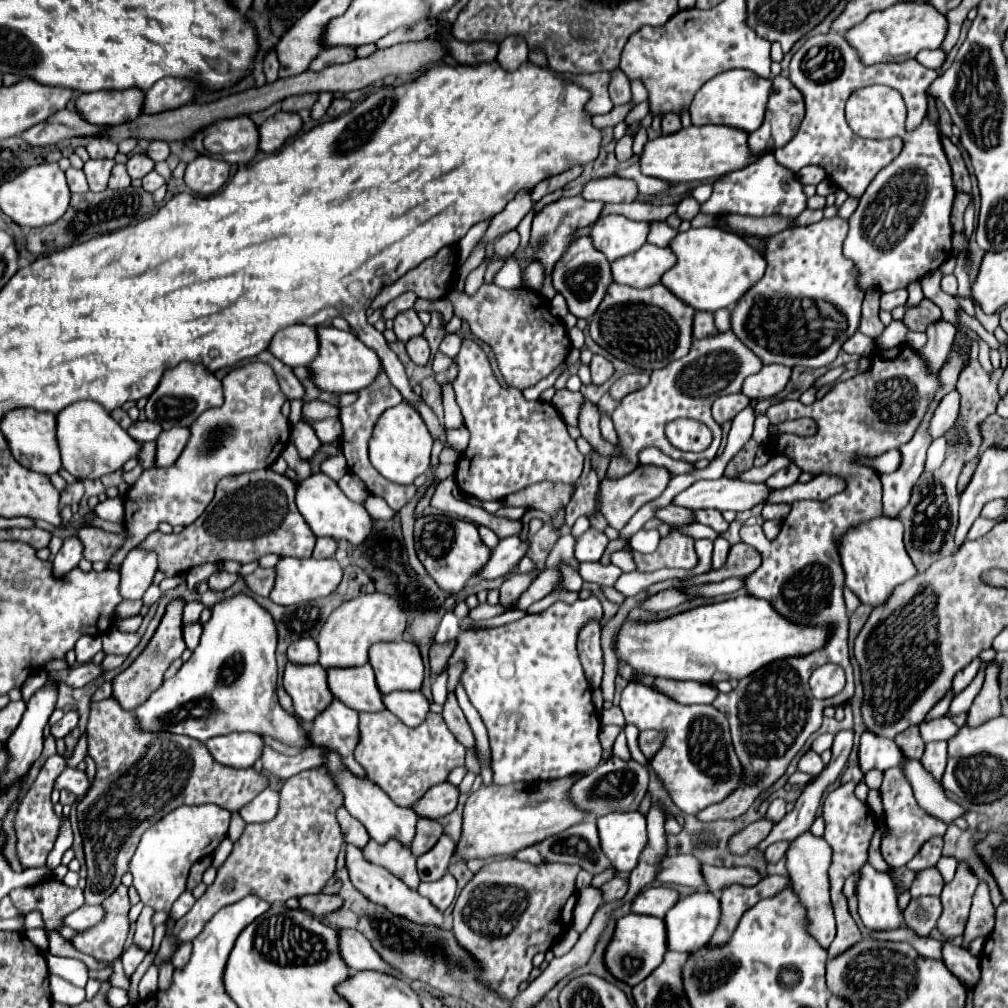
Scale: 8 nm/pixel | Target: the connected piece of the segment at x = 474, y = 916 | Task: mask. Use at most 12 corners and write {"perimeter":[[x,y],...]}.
{"perimeter":[[487,863],[453,907],[475,979],[511,1001],[571,927],[575,865]]}

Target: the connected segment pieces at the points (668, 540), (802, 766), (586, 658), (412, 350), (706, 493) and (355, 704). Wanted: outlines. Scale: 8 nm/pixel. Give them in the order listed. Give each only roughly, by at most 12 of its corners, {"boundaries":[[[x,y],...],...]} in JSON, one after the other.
{"boundaries":[[[661,537],[651,555],[633,553],[637,571],[693,569],[693,537]],[[807,751],[799,761],[799,771],[821,773],[823,759]],[[601,625],[579,635],[579,657],[593,689],[601,685]],[[423,335],[407,341],[415,365],[429,363],[429,345]],[[721,477],[675,497],[687,509],[747,511],[767,503],[765,483]],[[371,665],[327,669],[327,685],[355,711],[385,709]]]}

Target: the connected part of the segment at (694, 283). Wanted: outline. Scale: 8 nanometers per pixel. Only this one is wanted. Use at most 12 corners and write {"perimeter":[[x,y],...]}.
{"perimeter":[[719,227],[677,233],[661,283],[715,313],[763,277],[763,255]]}

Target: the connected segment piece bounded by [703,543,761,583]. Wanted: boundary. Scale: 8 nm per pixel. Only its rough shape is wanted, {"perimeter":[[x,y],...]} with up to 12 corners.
{"perimeter":[[745,543],[729,551],[725,567],[705,573],[705,583],[747,577],[761,555]]}

